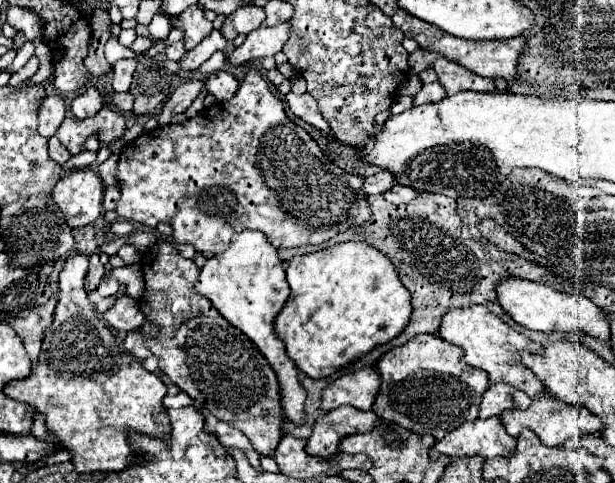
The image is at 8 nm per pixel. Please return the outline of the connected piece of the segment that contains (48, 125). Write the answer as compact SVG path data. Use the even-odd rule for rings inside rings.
M45 96L39 108L39 134L45 138L55 136L65 118L65 100L61 96Z

